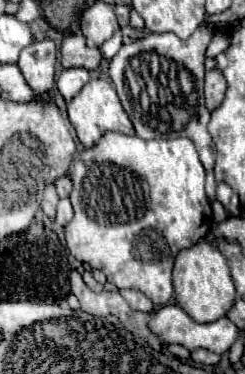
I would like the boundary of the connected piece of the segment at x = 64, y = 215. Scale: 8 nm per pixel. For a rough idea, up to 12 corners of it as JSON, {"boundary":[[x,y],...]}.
{"boundary":[[59,199],[57,221],[65,225],[73,217],[69,199]]}

